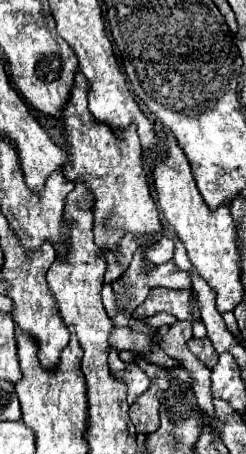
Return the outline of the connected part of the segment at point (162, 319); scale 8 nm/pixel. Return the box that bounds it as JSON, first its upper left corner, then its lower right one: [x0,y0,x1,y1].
[142,314,176,328]

